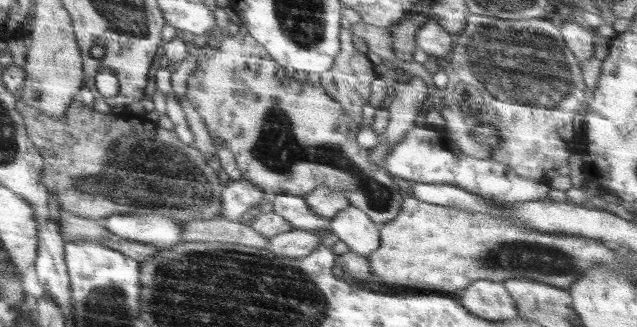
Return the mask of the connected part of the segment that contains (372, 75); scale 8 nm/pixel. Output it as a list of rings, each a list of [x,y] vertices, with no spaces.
[[[340,30],[340,50],[335,56],[333,69],[324,71],[320,74],[321,85],[324,87],[326,94],[341,104],[343,113],[353,119],[353,123],[360,125],[363,121],[363,105],[371,95],[371,82],[378,77],[375,72],[375,65],[367,58],[366,54],[359,52],[352,43],[353,33],[349,30]]]

